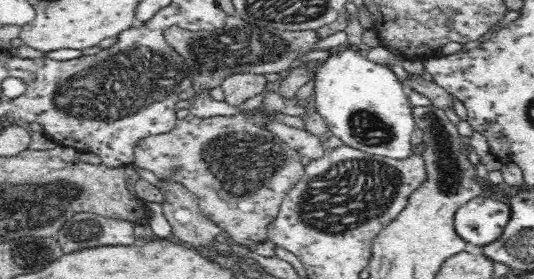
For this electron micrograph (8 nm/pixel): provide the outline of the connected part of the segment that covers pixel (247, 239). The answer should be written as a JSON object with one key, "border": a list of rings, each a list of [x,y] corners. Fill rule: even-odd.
{"border":[[[274,90],[266,91],[263,95],[262,105],[253,110],[255,114],[251,116],[199,118],[188,114],[187,117],[178,119],[166,132],[139,138],[134,147],[133,163],[135,167],[153,171],[160,181],[179,185],[194,195],[202,214],[211,222],[221,225],[236,244],[243,246],[255,246],[268,240],[270,225],[273,223],[273,219],[279,215],[283,199],[290,194],[293,186],[304,176],[301,154],[289,147],[282,139],[261,129],[261,125],[278,112],[299,117],[310,109],[310,101],[303,104],[296,97],[291,101],[285,101],[279,92]],[[174,166],[178,166],[180,170],[172,172],[171,169]]]}

